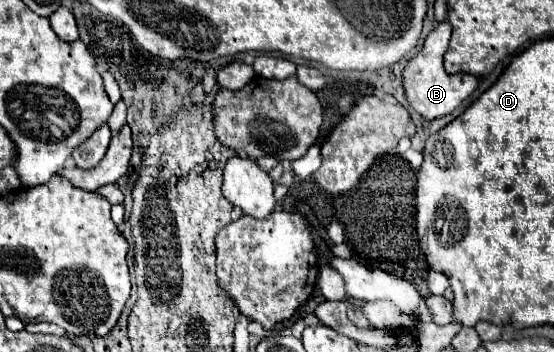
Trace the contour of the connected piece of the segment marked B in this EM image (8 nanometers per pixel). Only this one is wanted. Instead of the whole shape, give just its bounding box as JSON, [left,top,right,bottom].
[404,21,478,119]

